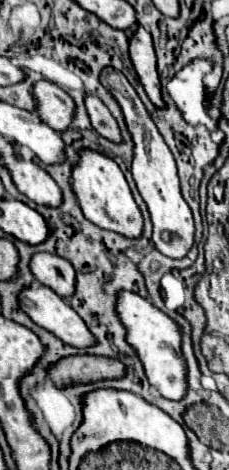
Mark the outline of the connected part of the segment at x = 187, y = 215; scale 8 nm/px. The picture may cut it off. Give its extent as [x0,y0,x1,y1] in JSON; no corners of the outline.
[101,68,195,258]

